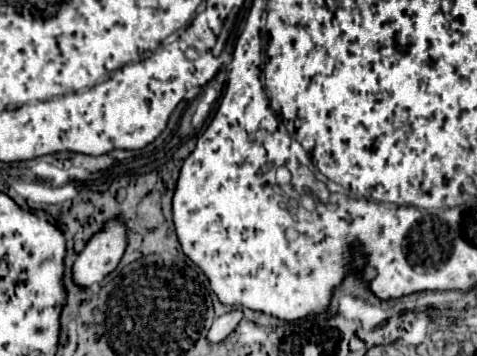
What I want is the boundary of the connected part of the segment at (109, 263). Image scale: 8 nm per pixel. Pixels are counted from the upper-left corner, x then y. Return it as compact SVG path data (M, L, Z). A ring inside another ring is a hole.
M120 219L108 221L106 227L96 233L76 257L72 265L74 285L86 289L100 283L120 263L126 249L126 227Z

